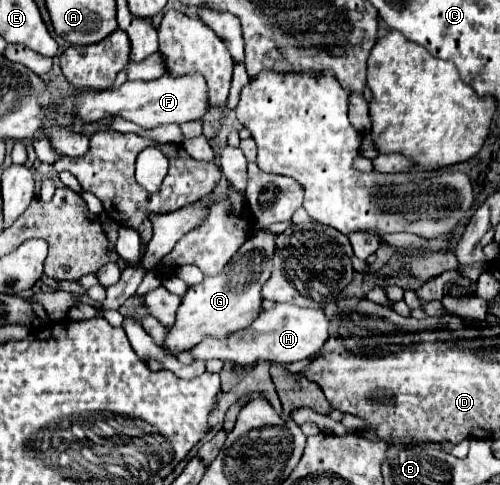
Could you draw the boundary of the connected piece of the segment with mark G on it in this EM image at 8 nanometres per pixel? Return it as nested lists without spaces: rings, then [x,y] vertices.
[[[267,229],[255,231],[255,235],[239,247],[239,251],[227,263],[221,275],[207,277],[199,285],[189,287],[179,305],[177,321],[171,327],[163,347],[169,349],[173,355],[177,355],[181,351],[187,351],[191,345],[197,345],[205,335],[227,337],[235,331],[247,329],[261,311],[263,301],[261,287],[265,285],[265,281],[271,277],[273,271],[275,239],[277,235]]]

